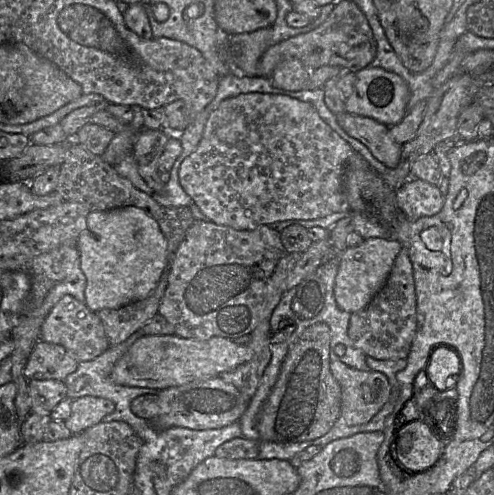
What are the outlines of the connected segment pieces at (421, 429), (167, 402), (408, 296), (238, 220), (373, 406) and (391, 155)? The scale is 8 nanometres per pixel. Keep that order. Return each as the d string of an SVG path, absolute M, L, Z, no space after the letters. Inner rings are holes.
M419 421L408 422L400 435L412 435L412 447L408 452L400 452L401 462L411 470L423 470L431 467L443 452L443 439L439 437L440 427L426 425Z
M219 376L196 380L185 385L159 390L160 415L150 420L157 430L185 427L193 430L217 429L238 422L249 402L232 385Z
M402 247L390 275L363 309L351 313L348 336L356 348L378 360L407 359L417 330L416 293L413 266L408 250Z
M245 93L224 99L218 107L210 113L198 145L180 165L178 178L182 189L206 216L206 221L229 226L235 230L255 230L261 225L270 225L274 222L285 220L314 220L335 212L347 211L343 178L346 163L353 152L353 148L323 121L310 103L302 102L286 95Z
M331 361L330 370L341 386L340 418L348 426L366 424L390 398L392 388L382 372L357 370L341 361Z
M346 112L335 115L341 128L349 136L367 146L377 160L388 168L395 168L398 165L402 145L391 138L389 126L373 118L352 115Z

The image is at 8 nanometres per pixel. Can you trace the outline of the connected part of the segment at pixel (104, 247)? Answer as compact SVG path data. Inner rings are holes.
M127 206L116 208L112 210L92 211L87 214L86 226L76 239L77 249L80 256L80 268L86 278L85 286L85 300L84 303L92 311L99 311L102 309L115 309L123 307L129 303L142 300L149 296L149 294L157 287L160 278L167 273L169 265L169 252L167 249L167 241L156 221L149 217L144 211L134 206Z

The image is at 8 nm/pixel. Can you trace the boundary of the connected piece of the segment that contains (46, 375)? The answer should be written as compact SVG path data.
M39 340L22 373L28 379L64 381L76 370L78 363L63 346Z

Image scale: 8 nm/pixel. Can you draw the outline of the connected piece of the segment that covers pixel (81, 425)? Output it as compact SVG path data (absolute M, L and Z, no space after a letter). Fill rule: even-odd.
M83 396L72 400L71 408L72 413L64 422L72 434L80 434L103 422L103 418L115 410L115 404L108 399Z

